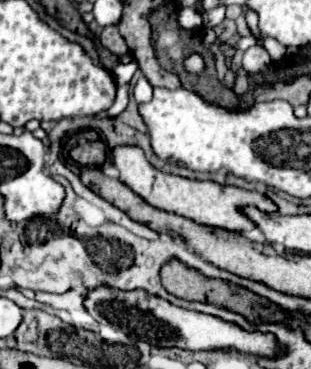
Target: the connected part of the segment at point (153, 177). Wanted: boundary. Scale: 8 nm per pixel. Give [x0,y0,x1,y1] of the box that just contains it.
[112,147,278,233]

